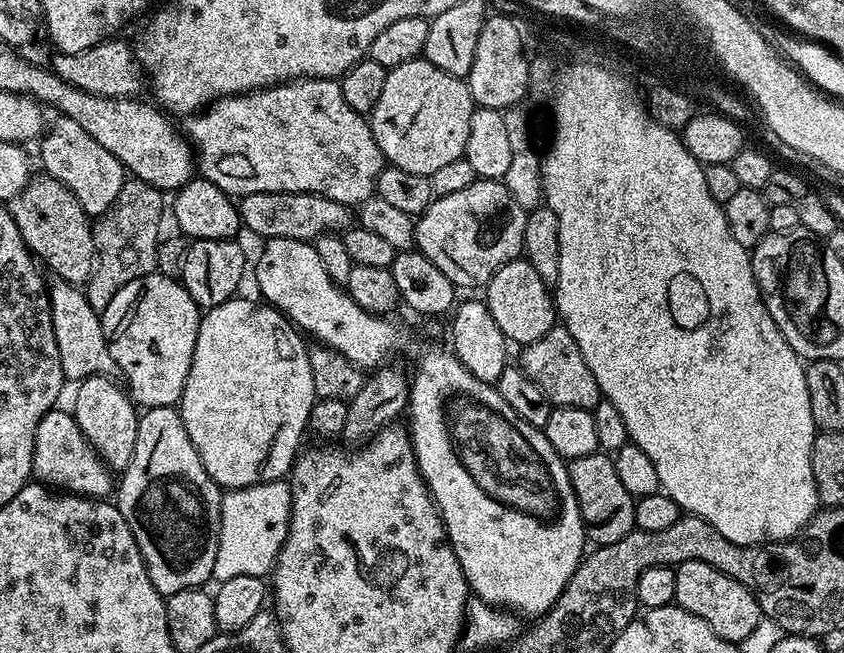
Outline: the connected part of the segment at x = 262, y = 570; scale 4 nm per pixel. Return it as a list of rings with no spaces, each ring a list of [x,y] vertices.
[[[287,479],[225,491],[220,502],[220,541],[212,580],[229,580],[242,574],[267,577],[286,542],[291,513],[292,485]]]

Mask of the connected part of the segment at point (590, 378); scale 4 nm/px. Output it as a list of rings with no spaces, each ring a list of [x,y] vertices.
[[[563,326],[550,329],[538,342],[523,345],[524,352],[518,360],[518,366],[546,394],[546,398],[555,407],[578,406],[589,410],[595,408],[602,399],[598,382],[594,382],[594,374],[590,374],[590,366],[586,366],[586,358],[582,358],[582,350],[578,350],[578,342],[570,338]]]

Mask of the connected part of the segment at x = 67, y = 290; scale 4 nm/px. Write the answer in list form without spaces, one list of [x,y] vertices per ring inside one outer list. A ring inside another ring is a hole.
[[[52,276],[47,281],[50,318],[54,322],[54,342],[58,342],[58,358],[62,362],[64,379],[79,382],[91,376],[117,375],[114,358],[110,358],[110,346],[106,342],[101,313],[95,312],[88,302],[83,287]]]

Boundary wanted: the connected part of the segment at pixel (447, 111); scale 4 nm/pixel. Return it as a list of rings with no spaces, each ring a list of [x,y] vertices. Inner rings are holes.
[[[417,58],[388,69],[386,86],[370,114],[370,123],[391,167],[430,178],[434,170],[463,157],[473,111],[472,95],[461,77],[446,74],[429,60]]]

